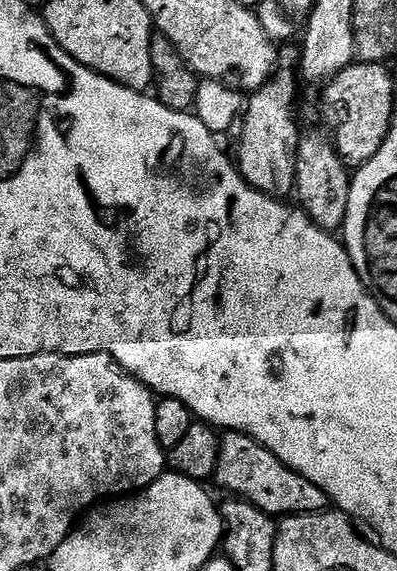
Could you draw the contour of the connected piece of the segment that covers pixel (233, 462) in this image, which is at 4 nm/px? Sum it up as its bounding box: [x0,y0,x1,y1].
[215,432,327,519]

